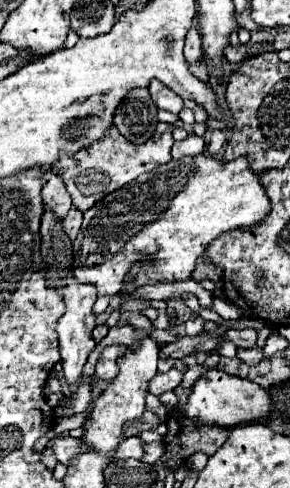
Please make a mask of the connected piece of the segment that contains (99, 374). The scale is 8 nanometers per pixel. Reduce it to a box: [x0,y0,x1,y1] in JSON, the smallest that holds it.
[96,346,126,380]

